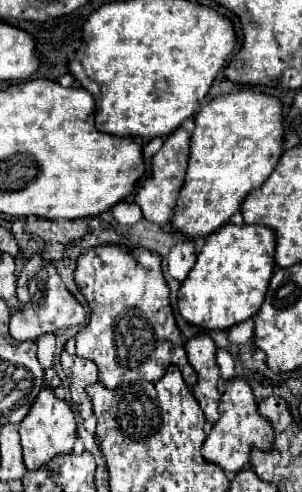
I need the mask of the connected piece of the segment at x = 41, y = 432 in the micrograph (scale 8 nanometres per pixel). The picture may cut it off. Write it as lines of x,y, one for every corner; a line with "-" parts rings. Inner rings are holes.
43,386
39,392
39,398
33,402
27,418
19,424
19,434
21,434
21,446
23,446
23,460
27,470
37,470
39,466
45,466
55,454
67,454
73,450
73,442
77,438
77,422
75,422
75,412
73,408
65,402
59,400
53,392
53,388

